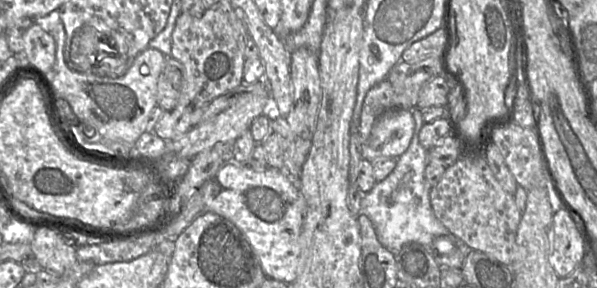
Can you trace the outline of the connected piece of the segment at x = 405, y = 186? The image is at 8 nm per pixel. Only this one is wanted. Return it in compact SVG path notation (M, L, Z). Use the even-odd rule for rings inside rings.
M414 108L411 112L415 128L409 147L397 158L394 170L384 180L377 182L365 195L361 203L361 212L372 220L379 241L392 252L400 251L409 242L432 246L437 237L447 236L463 254L467 255L472 249L450 234L432 210L429 196L430 186L424 177L425 167L428 164L428 151L419 142L419 132L425 123L420 109ZM410 171L413 172L412 178L407 183L403 183L404 175Z

